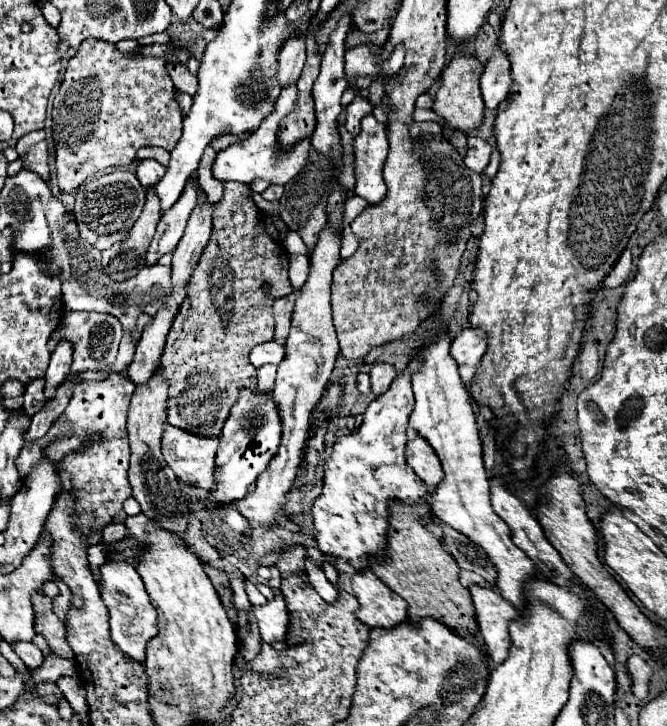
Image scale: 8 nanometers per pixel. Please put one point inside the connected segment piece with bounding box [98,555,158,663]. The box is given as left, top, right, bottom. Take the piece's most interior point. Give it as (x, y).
(131, 620)

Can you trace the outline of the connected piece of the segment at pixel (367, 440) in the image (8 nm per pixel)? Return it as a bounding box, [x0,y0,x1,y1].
[312,357,430,569]

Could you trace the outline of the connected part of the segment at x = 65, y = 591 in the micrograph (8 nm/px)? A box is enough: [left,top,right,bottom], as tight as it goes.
[53,575,71,626]

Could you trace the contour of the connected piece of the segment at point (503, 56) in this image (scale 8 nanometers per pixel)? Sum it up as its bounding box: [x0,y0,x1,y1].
[480,49,512,109]

